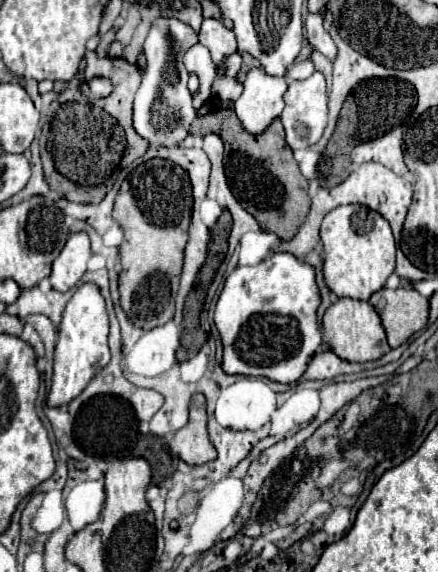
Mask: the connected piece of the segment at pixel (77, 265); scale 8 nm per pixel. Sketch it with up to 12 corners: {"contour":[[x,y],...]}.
{"contour":[[73,233],[49,275],[57,291],[73,289],[87,271],[87,233]]}

